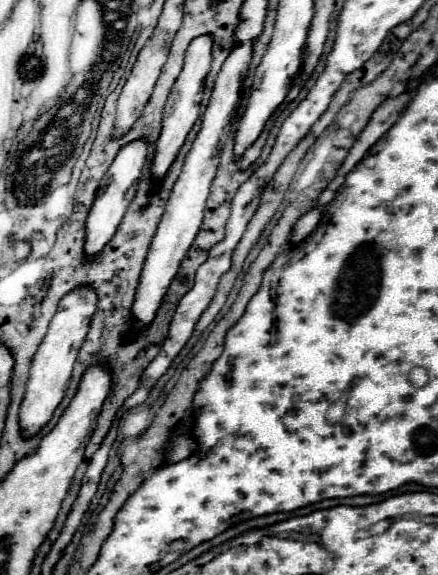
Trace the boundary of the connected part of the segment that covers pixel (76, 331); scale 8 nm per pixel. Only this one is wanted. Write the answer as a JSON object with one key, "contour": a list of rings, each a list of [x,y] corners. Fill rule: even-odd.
{"contour":[[[76,285],[70,293],[66,293],[60,299],[58,311],[50,321],[48,333],[34,355],[26,393],[24,393],[24,401],[20,407],[20,423],[22,423],[22,431],[26,431],[26,435],[38,433],[50,421],[54,409],[62,401],[64,391],[66,391],[66,383],[68,383],[70,373],[72,373],[72,365],[78,357],[78,351],[80,351],[80,347],[86,339],[88,327],[90,327],[90,319],[96,311],[96,301],[98,301],[96,291],[90,285]]]}

